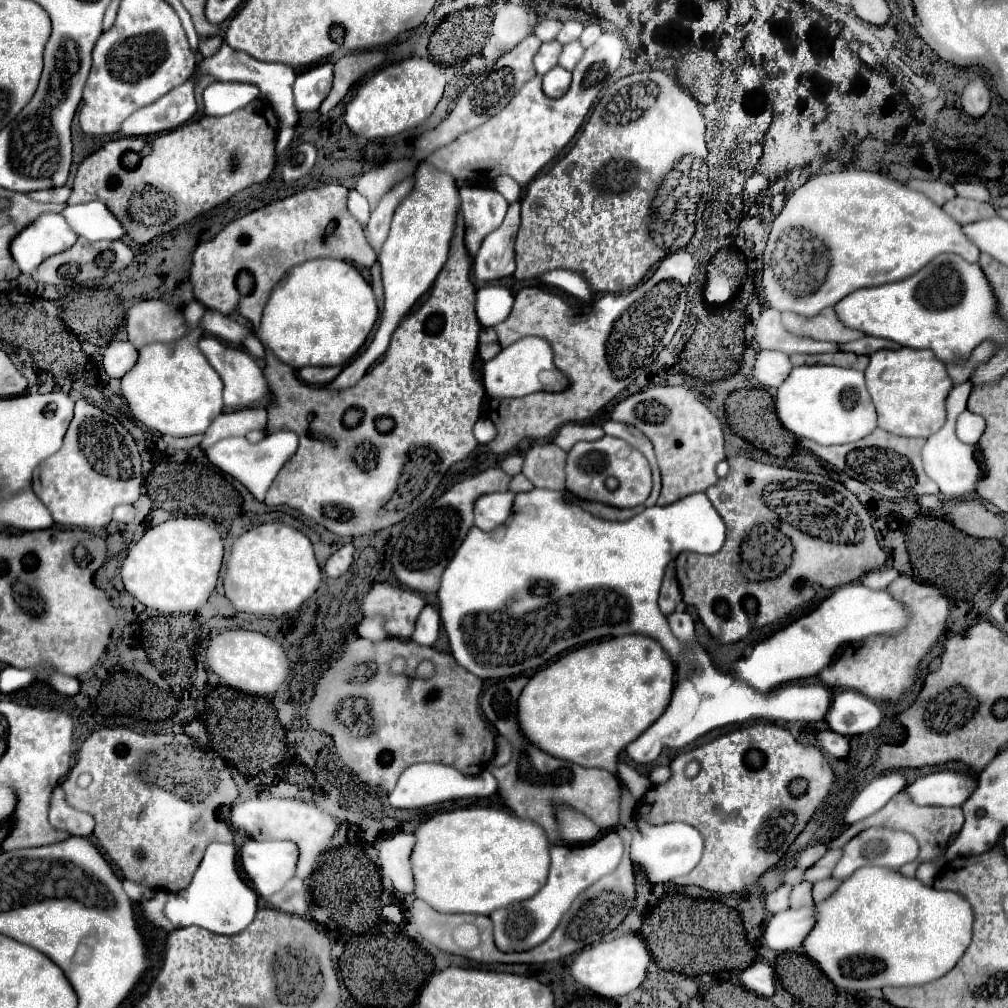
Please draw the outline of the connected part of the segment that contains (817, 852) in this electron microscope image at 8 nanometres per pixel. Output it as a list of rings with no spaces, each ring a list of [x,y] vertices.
[[[810,845],[806,847],[798,857],[796,857],[796,867],[802,867],[802,869],[808,869],[812,867],[828,849],[824,845]]]

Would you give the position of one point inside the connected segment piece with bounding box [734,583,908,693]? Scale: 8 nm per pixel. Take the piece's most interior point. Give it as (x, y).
(853, 612)

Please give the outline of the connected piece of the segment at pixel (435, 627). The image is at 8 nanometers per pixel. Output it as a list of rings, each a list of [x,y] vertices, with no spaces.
[[[426,605],[416,621],[416,631],[414,631],[414,641],[418,645],[434,645],[434,641],[438,639],[438,631],[440,631],[440,617],[436,607]]]

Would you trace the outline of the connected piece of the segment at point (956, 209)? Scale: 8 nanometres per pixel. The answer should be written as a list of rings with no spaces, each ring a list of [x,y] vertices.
[[[954,197],[950,199],[942,209],[948,211],[948,215],[952,219],[956,219],[958,223],[974,223],[980,219],[988,219],[996,215],[996,209],[990,203],[978,203],[972,199],[964,199],[964,197]]]

